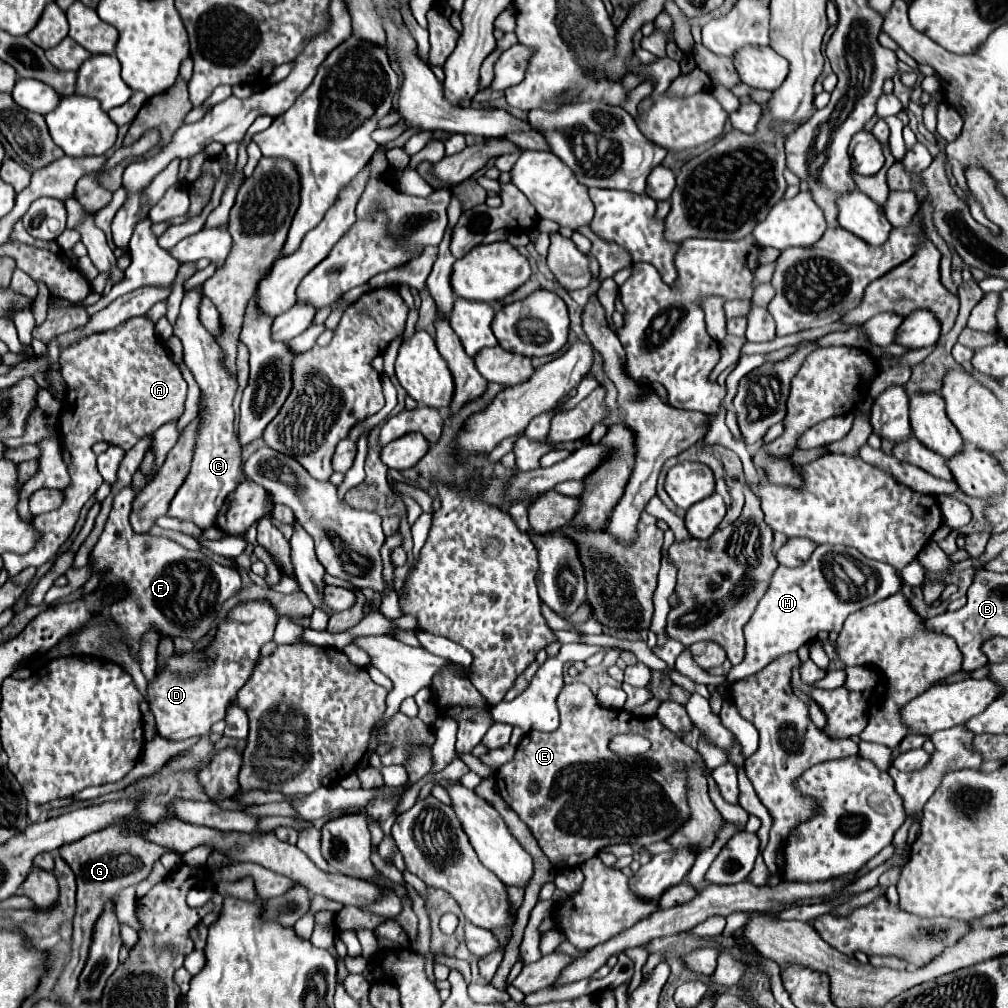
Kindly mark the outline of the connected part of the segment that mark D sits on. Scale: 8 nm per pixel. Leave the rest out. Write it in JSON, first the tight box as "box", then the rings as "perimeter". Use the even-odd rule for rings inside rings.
{"box":[147,602,277,740],"perimeter":[[[267,602],[239,604],[219,624],[217,638],[207,650],[171,656],[167,666],[147,688],[159,736],[185,740],[195,734],[209,732],[217,720],[225,718],[227,704],[249,680],[261,646],[273,638],[275,624],[277,616]]]}

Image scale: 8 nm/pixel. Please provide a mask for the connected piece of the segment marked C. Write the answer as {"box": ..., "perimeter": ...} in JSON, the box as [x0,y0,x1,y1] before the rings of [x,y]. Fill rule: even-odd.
{"box":[167,286,243,530],"perimeter":[[[201,286],[187,290],[181,302],[179,318],[173,326],[173,334],[183,344],[185,366],[191,370],[201,390],[201,414],[199,414],[191,468],[185,482],[177,490],[175,498],[171,500],[167,516],[189,520],[201,530],[207,530],[215,524],[217,514],[225,506],[227,496],[237,488],[239,480],[243,478],[243,470],[241,470],[241,444],[235,436],[235,428],[233,428],[235,414],[231,408],[231,402],[237,390],[237,378],[223,364],[225,360],[223,348],[217,344],[217,340],[205,330],[205,326],[199,320],[201,300],[203,300]]]}

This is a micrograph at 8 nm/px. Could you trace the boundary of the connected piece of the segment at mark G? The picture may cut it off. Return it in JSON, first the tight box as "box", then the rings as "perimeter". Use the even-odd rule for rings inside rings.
{"box":[55,824,173,1004],"perimeter":[[[117,824],[105,828],[97,834],[89,834],[89,836],[81,838],[69,846],[63,846],[59,850],[59,854],[65,858],[65,862],[73,868],[73,872],[77,876],[77,912],[73,918],[71,960],[55,984],[55,996],[61,998],[65,1004],[71,1004],[75,998],[77,978],[85,966],[93,926],[101,914],[101,908],[105,908],[105,904],[109,904],[111,898],[119,890],[123,890],[127,886],[137,886],[137,882],[145,880],[151,874],[153,864],[167,852],[173,852],[173,848],[153,844],[153,842],[141,838],[141,834],[135,834],[133,830],[127,830],[127,828],[121,830],[121,826],[117,826]]]}

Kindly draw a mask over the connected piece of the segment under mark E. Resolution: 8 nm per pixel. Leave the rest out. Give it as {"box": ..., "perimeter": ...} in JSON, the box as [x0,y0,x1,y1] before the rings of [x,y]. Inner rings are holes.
{"box":[497,682,703,870],"perimeter":[[[571,682],[565,684],[559,698],[557,708],[561,716],[561,724],[553,732],[529,732],[523,742],[517,746],[515,758],[509,764],[503,764],[497,772],[497,788],[503,800],[517,812],[517,816],[529,826],[531,834],[539,842],[539,848],[551,860],[555,870],[581,866],[585,860],[597,856],[603,846],[613,844],[639,844],[647,846],[659,840],[665,840],[685,818],[689,818],[689,806],[685,806],[685,778],[681,778],[681,762],[699,762],[703,766],[703,758],[691,746],[683,744],[677,734],[667,730],[657,716],[633,716],[625,710],[611,710],[597,704],[593,692],[581,684]],[[615,734],[641,734],[651,742],[651,748],[641,756],[615,758],[609,750],[609,738]],[[529,782],[539,782],[537,794],[529,794]]]}

